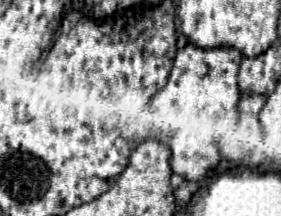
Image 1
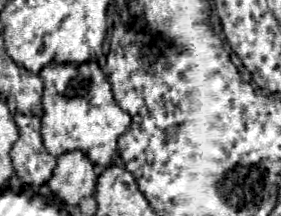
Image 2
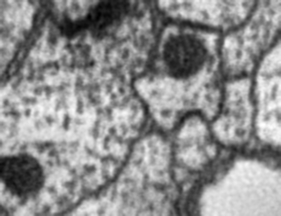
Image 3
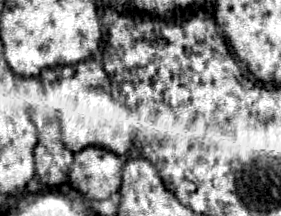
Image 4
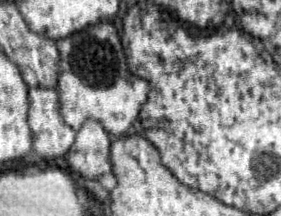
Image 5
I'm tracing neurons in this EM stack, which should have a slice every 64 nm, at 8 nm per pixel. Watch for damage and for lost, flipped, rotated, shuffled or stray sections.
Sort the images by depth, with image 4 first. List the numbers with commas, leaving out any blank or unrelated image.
4, 1, 2, 3, 5

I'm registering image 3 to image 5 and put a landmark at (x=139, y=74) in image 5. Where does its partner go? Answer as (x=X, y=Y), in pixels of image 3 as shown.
(x=142, y=71)

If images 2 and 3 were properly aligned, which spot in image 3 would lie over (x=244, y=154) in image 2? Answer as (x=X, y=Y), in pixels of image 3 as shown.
(x=17, y=145)

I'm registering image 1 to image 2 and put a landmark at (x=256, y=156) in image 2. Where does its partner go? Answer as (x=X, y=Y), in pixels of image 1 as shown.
(x=11, y=144)

